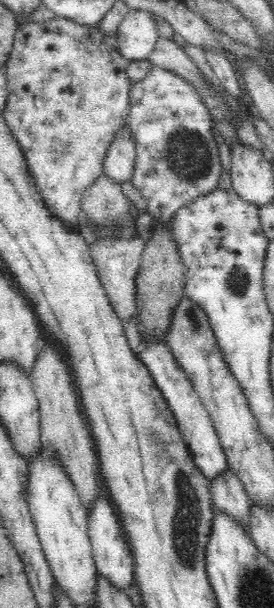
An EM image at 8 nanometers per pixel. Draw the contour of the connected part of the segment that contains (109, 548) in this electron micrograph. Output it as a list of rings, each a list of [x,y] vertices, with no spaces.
[[[97,496],[95,507],[87,514],[87,524],[98,574],[104,576],[117,590],[127,590],[131,584],[134,584],[134,558],[127,539],[123,537],[123,531],[111,500],[107,500],[105,496]]]

